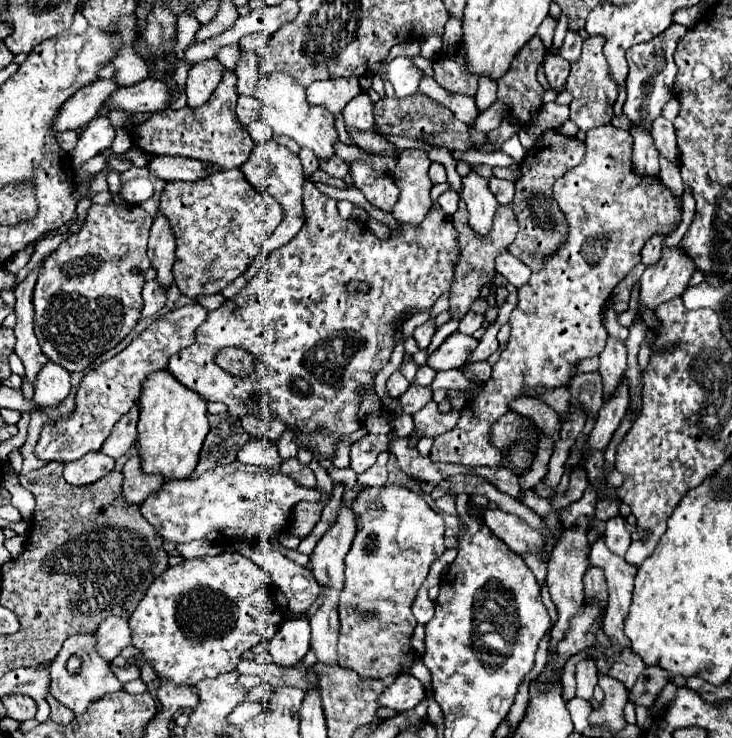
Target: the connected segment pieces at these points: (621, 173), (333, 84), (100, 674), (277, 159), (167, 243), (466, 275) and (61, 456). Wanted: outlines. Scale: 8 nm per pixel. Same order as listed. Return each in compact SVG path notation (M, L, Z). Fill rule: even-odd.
M613 124L591 128L587 132L587 156L585 160L569 170L565 176L561 176L553 186L553 196L559 202L561 210L567 216L569 222L569 240L551 256L547 258L547 264L543 270L533 272L531 280L517 290L519 300L517 306L511 312L509 324L511 324L511 336L507 342L507 348L501 352L501 358L493 366L491 380L487 380L475 396L467 402L467 406L461 410L459 424L445 432L435 436L433 448L429 458L433 462L453 462L463 466L509 466L509 468L521 468L529 470L537 448L539 448L539 428L531 418L527 418L527 434L533 438L517 440L509 448L499 450L491 444L491 428L493 424L513 412L509 408L509 402L527 396L527 390L537 392L537 388L555 390L559 386L567 386L571 378L575 376L575 366L579 360L599 356L607 342L607 330L603 326L603 304L607 304L613 286L623 280L635 264L641 262L641 248L643 244L655 234L655 232L671 232L681 222L681 208L677 206L673 194L659 178L651 180L639 180L633 172L631 164L631 132L621 130Z
M335 78L325 82L313 82L307 88L307 102L313 106L327 108L333 116L341 114L341 110L347 106L349 100L353 100L357 94L361 94L359 78Z
M75 634L71 638L67 638L63 642L61 652L57 654L57 658L51 664L51 696L61 702L63 706L67 706L69 710L73 710L75 720L79 716L83 716L87 712L87 708L95 702L101 700L107 694L119 692L123 690L123 684L115 678L115 674L109 670L109 662L105 662L93 648L95 640L91 638L91 634ZM71 658L79 658L81 666L75 672L67 670L67 664Z
M265 142L265 144L257 144L249 156L249 160L241 166L245 178L261 192L267 192L271 194L283 208L283 220L279 224L279 228L275 228L273 236L269 236L265 242L263 242L263 248L259 252L259 256L255 256L255 260L251 262L251 268L247 268L247 272L243 272L243 276L237 276L231 284L227 284L227 288L221 290L221 294L225 298L233 298L245 284L247 280L251 280L263 266L263 262L267 262L267 256L271 254L271 250L287 244L303 226L303 204L301 204L301 186L305 182L305 176L303 176L303 168L301 168L301 162L299 162L299 156L291 154L285 146L277 144L277 142Z
M157 214L155 222L151 226L147 256L151 260L151 268L155 268L155 272L157 272L159 286L163 290L169 290L169 286L173 284L171 266L173 266L173 260L175 260L175 238L169 230L167 218L161 216L161 214Z
M499 206L497 214L495 214L493 228L483 238L475 236L473 230L469 228L469 224L467 224L467 212L465 210L457 210L453 214L453 222L455 222L455 228L459 232L459 246L463 248L463 256L461 256L457 268L455 268L455 282L453 282L451 296L449 296L449 314L451 314L451 320L461 320L471 310L471 304L479 298L481 288L495 278L495 274L497 274L497 270L495 270L495 258L499 254L505 254L507 248L509 248L509 244L515 240L517 220L515 220L515 214L507 206Z
M189 304L179 310L171 310L165 314L165 320L171 330L163 330L163 318L151 322L149 328L145 328L125 350L121 350L117 356L105 360L101 366L91 370L87 376L83 376L79 390L77 390L77 402L75 412L67 418L63 418L57 424L47 424L41 432L41 438L35 446L35 454L47 462L71 462L87 452L95 452L101 448L101 444L111 434L115 422L137 402L141 394L143 382L159 370L167 368L167 362L173 354L179 350L191 346L195 342L195 330L205 322L207 310L199 304Z

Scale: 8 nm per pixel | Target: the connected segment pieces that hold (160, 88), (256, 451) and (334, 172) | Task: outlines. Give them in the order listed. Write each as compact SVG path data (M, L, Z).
M147 78L135 86L115 90L103 106L111 110L125 112L129 116L137 116L141 112L159 112L169 104L169 86L163 80Z
M253 438L249 444L245 444L239 450L237 460L243 464L263 466L273 472L279 472L279 468L281 468L281 458L277 454L277 446L271 444L269 440L261 440L261 438Z
M331 158L329 162L321 162L319 168L323 172L327 172L329 176L337 176L337 178L345 178L349 174L349 164L345 164L345 160L339 160L339 158Z

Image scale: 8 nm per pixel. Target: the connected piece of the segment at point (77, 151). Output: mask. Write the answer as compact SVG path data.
M95 116L87 128L79 134L77 146L71 153L74 168L81 166L81 162L89 160L91 156L107 150L115 138L115 128L107 116Z

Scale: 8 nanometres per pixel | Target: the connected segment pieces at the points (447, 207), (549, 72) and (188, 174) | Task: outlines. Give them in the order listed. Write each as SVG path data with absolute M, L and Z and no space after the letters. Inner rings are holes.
M447 190L439 196L439 206L447 212L447 214L453 214L457 210L457 202L459 202L459 194L455 190Z
M547 54L543 60L543 72L549 80L549 86L561 92L565 86L565 78L569 76L569 62L559 54Z
M157 156L153 158L147 168L153 176L169 182L169 180L201 180L211 172L207 164L191 158L175 158L175 156Z

